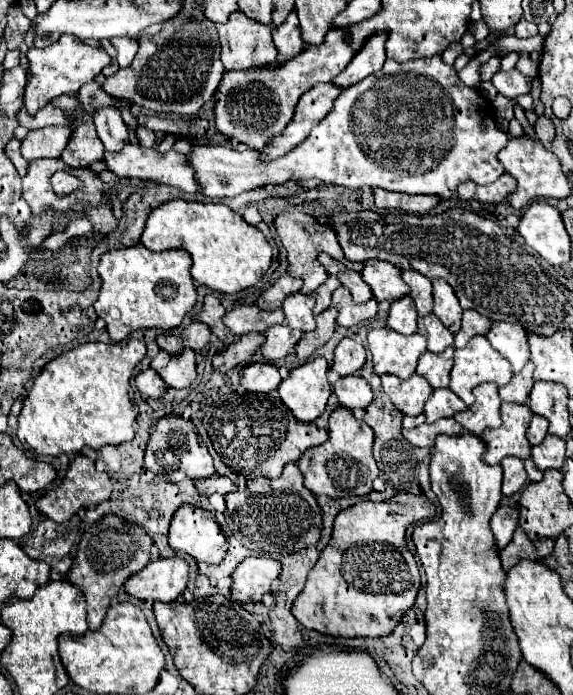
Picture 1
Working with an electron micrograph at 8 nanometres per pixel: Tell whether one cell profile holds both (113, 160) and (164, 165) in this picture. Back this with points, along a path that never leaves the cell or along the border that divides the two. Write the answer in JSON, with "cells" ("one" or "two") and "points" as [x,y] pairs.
{"cells":"one","points":[[137,162]]}

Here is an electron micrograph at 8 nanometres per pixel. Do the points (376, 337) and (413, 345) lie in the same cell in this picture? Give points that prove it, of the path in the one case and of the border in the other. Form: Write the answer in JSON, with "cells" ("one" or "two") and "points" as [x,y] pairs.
{"cells":"one","points":[[387,353],[405,357]]}

